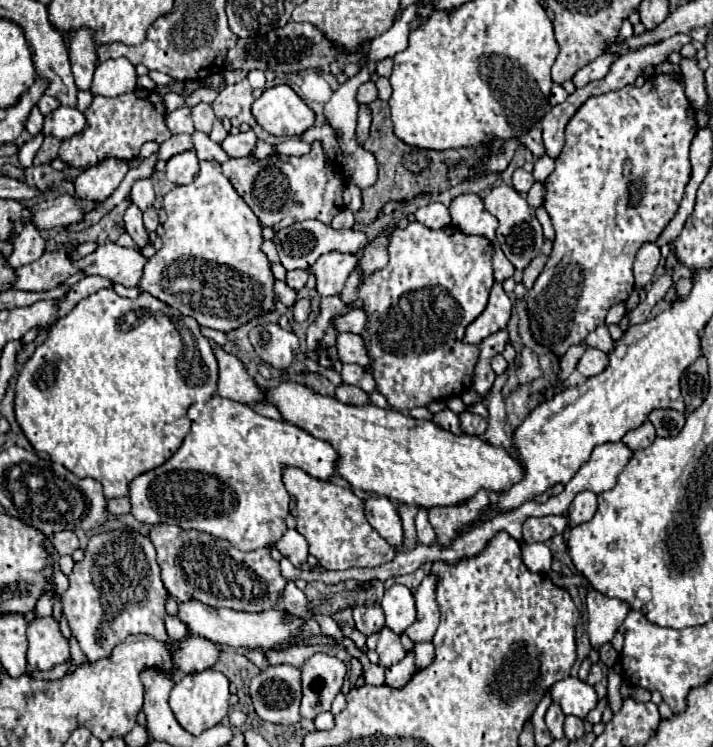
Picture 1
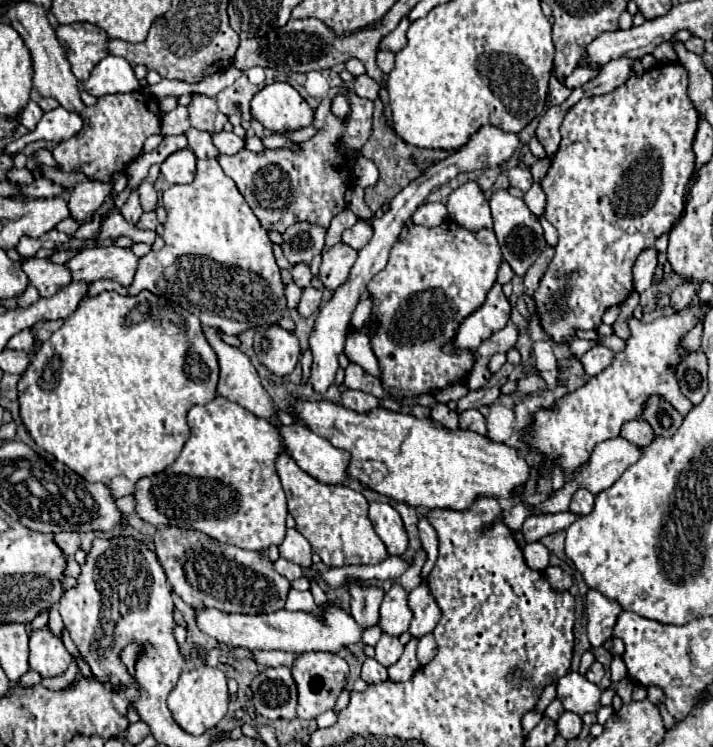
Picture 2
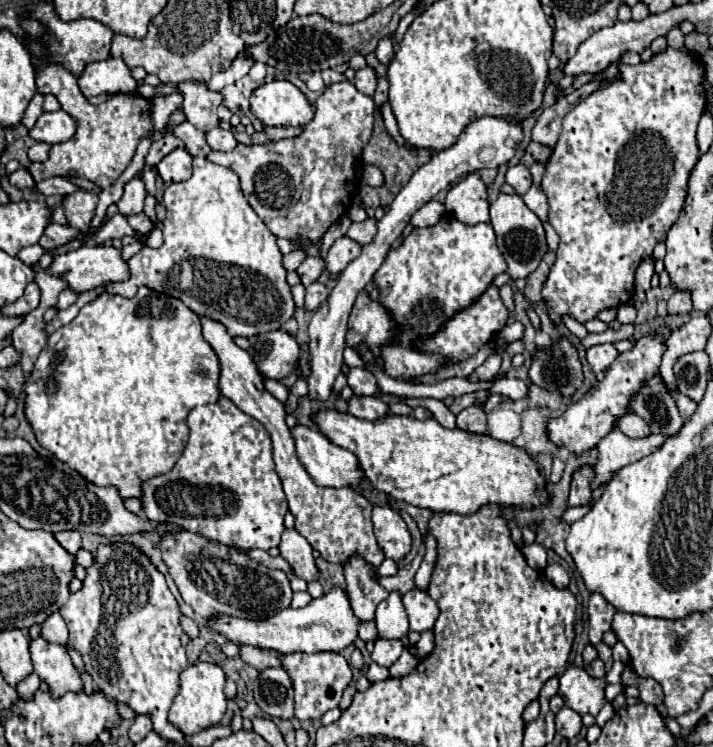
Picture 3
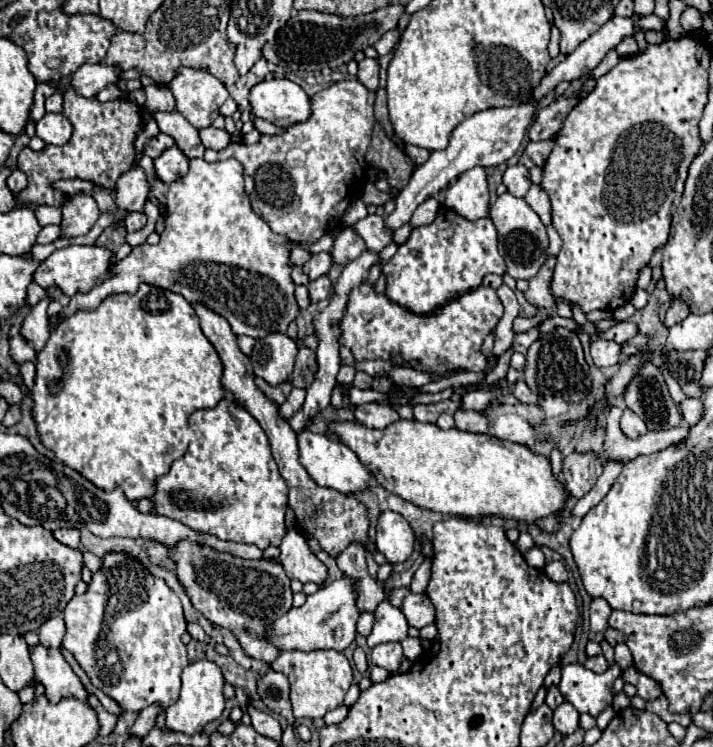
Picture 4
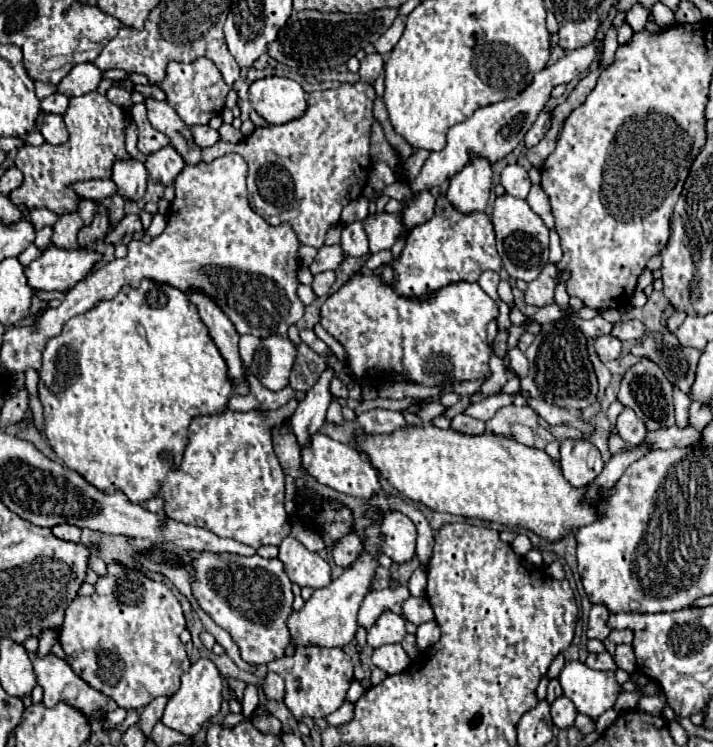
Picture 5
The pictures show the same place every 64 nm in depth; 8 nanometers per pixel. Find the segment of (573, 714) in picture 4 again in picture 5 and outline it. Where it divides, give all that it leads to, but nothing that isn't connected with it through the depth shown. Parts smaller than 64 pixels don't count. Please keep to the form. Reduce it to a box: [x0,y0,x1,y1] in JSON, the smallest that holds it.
[550,696,576,728]

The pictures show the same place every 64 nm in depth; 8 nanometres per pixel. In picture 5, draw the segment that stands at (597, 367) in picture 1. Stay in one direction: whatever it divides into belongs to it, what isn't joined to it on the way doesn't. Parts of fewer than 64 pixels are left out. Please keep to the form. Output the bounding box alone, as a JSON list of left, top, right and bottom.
[594,334,622,362]

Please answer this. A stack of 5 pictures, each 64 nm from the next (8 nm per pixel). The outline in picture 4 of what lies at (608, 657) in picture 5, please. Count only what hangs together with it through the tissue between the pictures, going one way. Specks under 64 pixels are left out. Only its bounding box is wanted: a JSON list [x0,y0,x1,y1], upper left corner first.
[584,654,608,672]

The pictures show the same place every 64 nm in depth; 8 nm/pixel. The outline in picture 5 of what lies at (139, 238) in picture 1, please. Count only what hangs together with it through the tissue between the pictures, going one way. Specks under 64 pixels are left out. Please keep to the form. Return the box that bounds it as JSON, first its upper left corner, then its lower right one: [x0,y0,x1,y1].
[112,160,146,200]

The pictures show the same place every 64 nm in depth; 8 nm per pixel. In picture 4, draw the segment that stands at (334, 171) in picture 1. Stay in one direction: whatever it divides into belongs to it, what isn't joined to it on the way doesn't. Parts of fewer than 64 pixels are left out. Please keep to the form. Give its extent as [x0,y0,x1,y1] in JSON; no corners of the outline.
[204,80,376,244]

